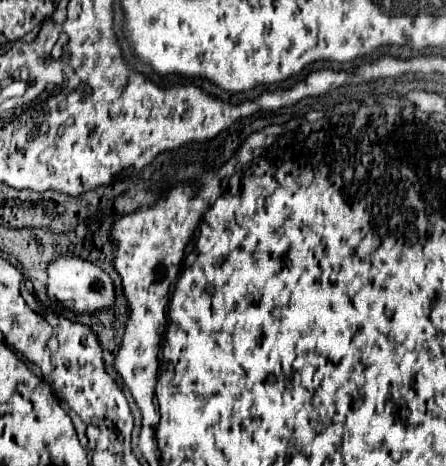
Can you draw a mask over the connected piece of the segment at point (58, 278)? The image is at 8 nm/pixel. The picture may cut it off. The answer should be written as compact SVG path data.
M61 256L55 262L49 264L47 268L49 280L47 280L47 294L55 304L61 304L75 314L97 314L103 310L111 310L117 304L117 294L115 294L115 284L105 274L99 266L81 260L79 256Z

